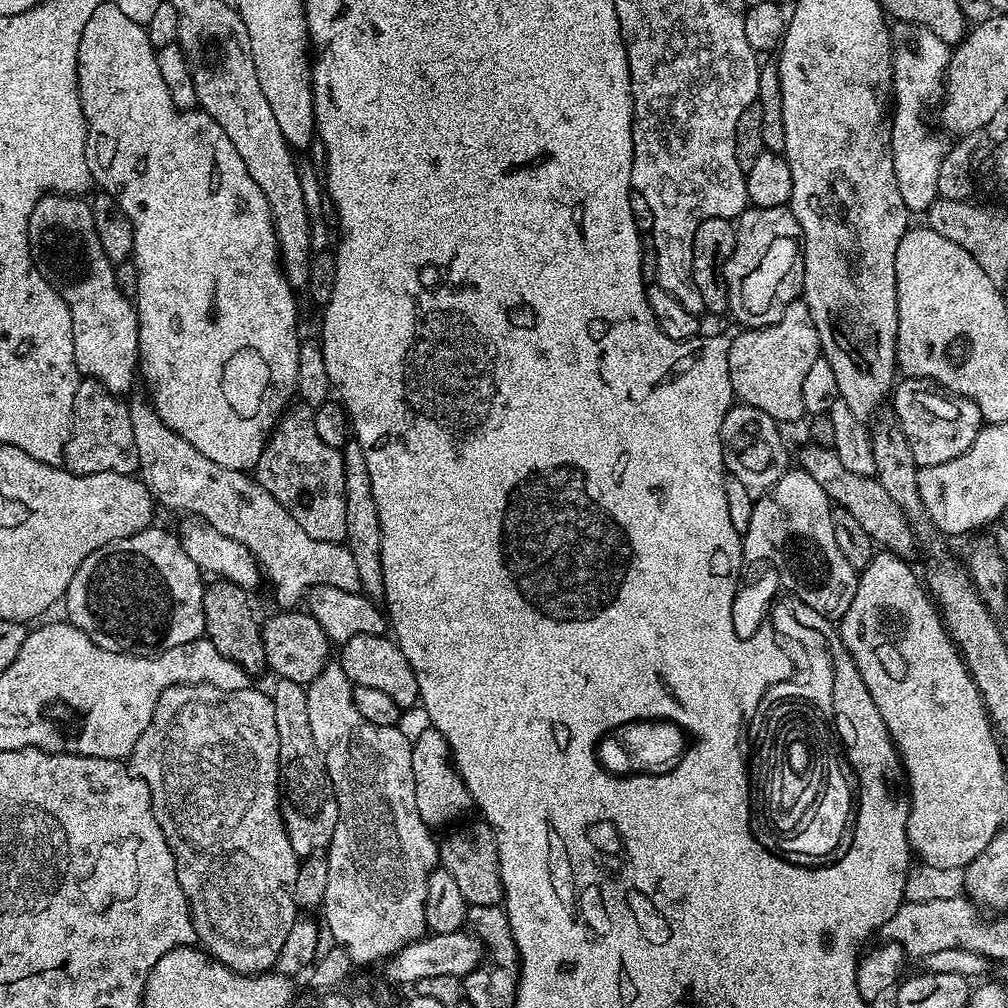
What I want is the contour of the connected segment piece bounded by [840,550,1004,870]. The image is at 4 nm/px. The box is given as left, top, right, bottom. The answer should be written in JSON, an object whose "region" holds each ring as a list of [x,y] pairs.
{"region":[[[880,550],[873,555],[872,561],[859,573],[860,581],[857,582],[853,592],[851,589],[850,599],[843,609],[845,612],[840,620],[840,640],[844,643],[845,650],[852,655],[849,656],[851,663],[856,665],[874,706],[878,706],[878,714],[886,726],[888,736],[892,739],[895,751],[898,753],[898,760],[904,763],[904,772],[908,775],[908,792],[912,795],[912,801],[908,800],[906,805],[908,843],[913,853],[917,857],[921,856],[919,859],[930,866],[963,870],[986,850],[997,834],[998,825],[992,821],[992,803],[1000,804],[1004,800],[1004,788],[1000,785],[1000,764],[996,761],[996,748],[992,745],[993,733],[990,731],[990,721],[984,706],[980,702],[980,691],[974,686],[968,667],[964,665],[964,658],[960,655],[960,649],[953,644],[933,597],[926,591],[921,577],[919,580],[907,563],[909,561],[905,557],[896,555],[892,551]]]}

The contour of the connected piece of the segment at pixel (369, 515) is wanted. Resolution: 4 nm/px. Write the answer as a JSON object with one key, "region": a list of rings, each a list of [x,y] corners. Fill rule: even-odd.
{"region":[[[349,442],[344,445],[344,477],[346,478],[346,526],[348,527],[348,539],[346,547],[350,554],[354,554],[354,563],[358,566],[358,578],[360,587],[369,600],[379,601],[384,595],[384,567],[380,551],[382,550],[382,530],[378,518],[378,502],[374,502],[374,486],[370,482],[370,470],[366,466],[366,454],[359,444]]]}

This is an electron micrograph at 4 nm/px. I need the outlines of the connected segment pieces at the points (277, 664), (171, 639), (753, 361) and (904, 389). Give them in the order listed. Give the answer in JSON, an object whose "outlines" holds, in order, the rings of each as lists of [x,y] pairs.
{"outlines":[[[[307,610],[280,611],[284,612],[270,617],[268,621],[265,619],[260,629],[267,671],[272,671],[273,677],[282,680],[298,682],[305,686],[310,685],[330,662],[330,656],[328,656],[330,641],[326,630],[318,626],[316,619]]],[[[149,526],[138,534],[115,540],[113,544],[94,550],[78,566],[68,591],[64,594],[63,607],[68,607],[67,623],[82,630],[98,646],[111,652],[151,654],[165,652],[174,646],[194,642],[204,636],[204,590],[202,569],[181,548],[181,541]]],[[[803,299],[786,306],[778,322],[739,334],[733,335],[728,345],[728,377],[735,399],[770,414],[778,422],[803,417],[802,381],[810,366],[822,356],[818,330]]],[[[901,379],[891,393],[890,404],[891,400],[896,420],[900,423],[899,431],[918,469],[938,466],[966,454],[982,427],[982,417],[973,400],[949,398],[923,380]]]]}

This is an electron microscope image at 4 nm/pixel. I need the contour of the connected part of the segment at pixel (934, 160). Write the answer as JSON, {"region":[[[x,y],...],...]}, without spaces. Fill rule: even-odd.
{"region":[[[917,31],[913,48],[896,48],[892,58],[892,94],[890,97],[890,131],[892,133],[892,161],[898,178],[898,194],[906,202],[909,213],[927,213],[936,201],[938,170],[944,161],[946,144],[928,132],[924,115],[928,107],[939,105],[946,91],[946,77],[950,59],[950,45],[933,32]]]}

